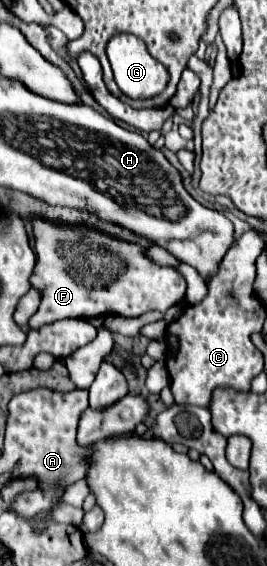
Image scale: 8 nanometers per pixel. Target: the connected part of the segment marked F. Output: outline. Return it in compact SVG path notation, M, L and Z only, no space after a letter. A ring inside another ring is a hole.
M32 218L36 266L30 286L40 292L40 308L28 326L38 330L64 318L98 318L122 316L138 318L150 310L166 312L186 294L184 276L170 268L158 266L144 256L144 248L116 240L90 226L54 224L44 218ZM116 258L120 258L120 274L116 274Z

